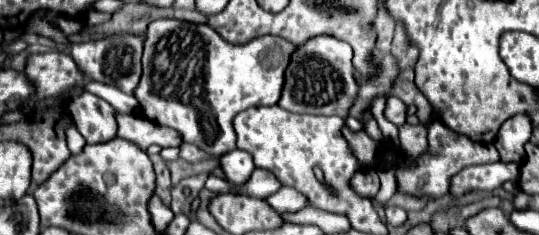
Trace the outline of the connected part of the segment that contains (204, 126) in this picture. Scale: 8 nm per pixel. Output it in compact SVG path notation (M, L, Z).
M162 18L154 20L148 26L146 40L144 40L144 56L142 56L142 78L136 86L134 98L140 104L142 116L138 114L118 114L118 136L140 144L140 148L148 148L158 144L160 148L166 146L180 146L180 142L190 142L206 150L208 154L222 156L236 148L236 132L232 120L238 112L252 108L252 106L274 106L280 100L280 92L284 86L284 72L288 62L298 46L280 38L280 36L260 36L246 44L230 44L224 40L216 30L208 24L194 24L176 18Z

